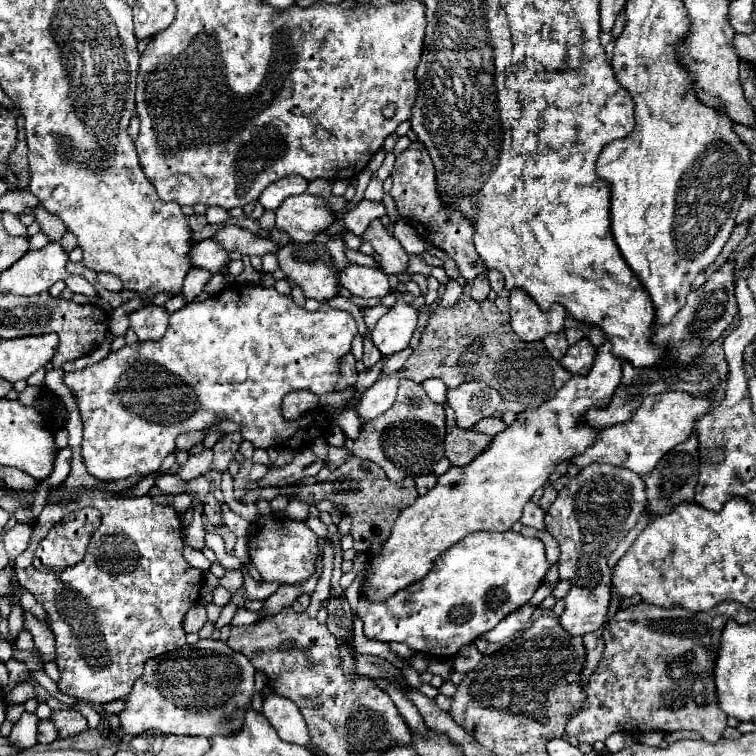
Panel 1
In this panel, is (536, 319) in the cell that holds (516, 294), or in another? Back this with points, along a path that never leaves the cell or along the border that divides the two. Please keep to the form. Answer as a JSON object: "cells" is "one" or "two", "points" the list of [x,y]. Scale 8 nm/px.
{"cells":"one","points":[[528,305]]}

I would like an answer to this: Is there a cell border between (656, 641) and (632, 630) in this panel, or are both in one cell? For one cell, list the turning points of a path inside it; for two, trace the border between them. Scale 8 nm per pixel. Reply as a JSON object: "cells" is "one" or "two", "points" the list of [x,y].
{"cells":"one","points":[[644,631]]}

